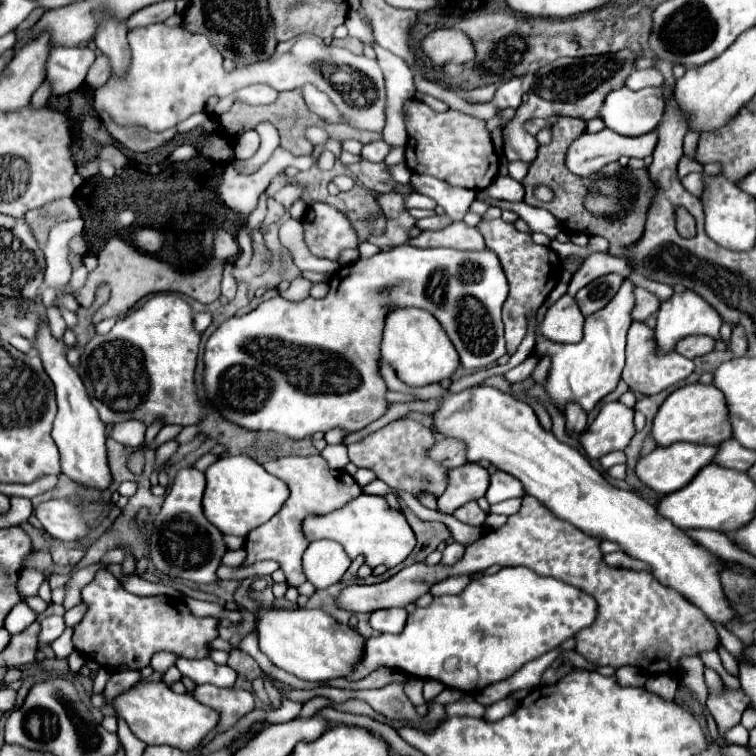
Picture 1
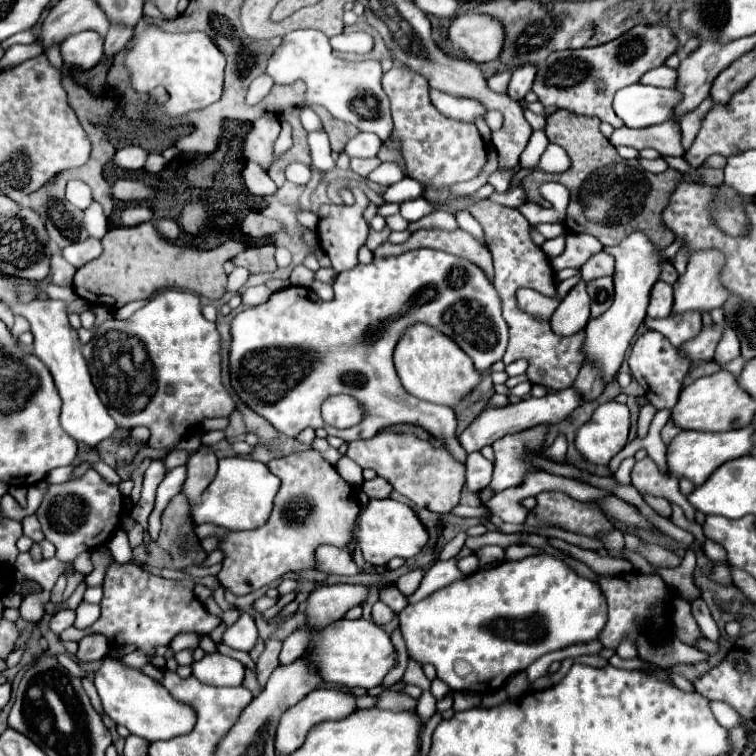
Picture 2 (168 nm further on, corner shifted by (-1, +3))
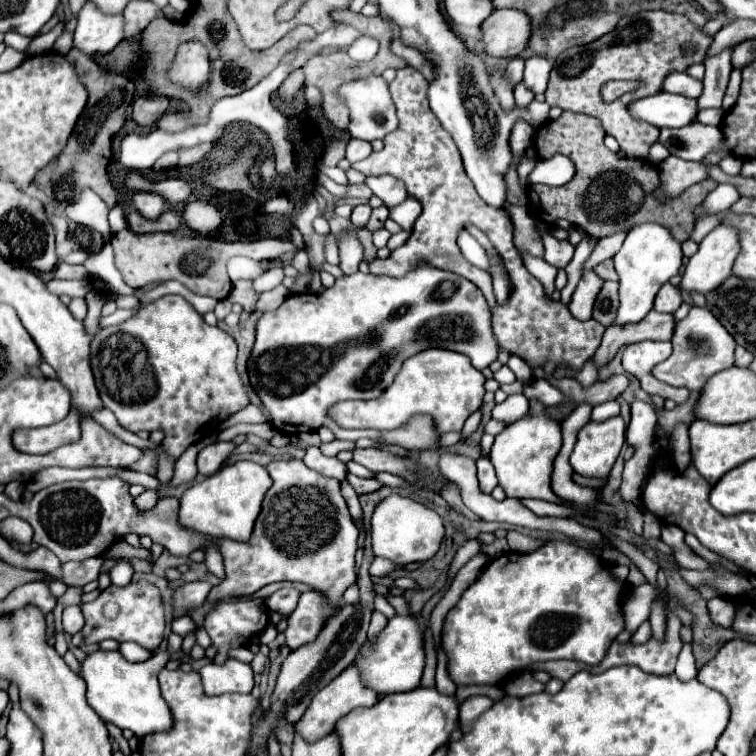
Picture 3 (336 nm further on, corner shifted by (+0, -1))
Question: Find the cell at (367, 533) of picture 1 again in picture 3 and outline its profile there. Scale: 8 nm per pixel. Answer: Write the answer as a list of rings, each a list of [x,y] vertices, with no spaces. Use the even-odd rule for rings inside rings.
[[[392,493],[388,499],[384,499],[376,507],[376,511],[372,515],[374,555],[386,557],[398,565],[406,565],[406,563],[414,563],[414,561],[428,561],[440,549],[442,539],[444,539],[444,525],[442,525],[440,515],[410,497]]]

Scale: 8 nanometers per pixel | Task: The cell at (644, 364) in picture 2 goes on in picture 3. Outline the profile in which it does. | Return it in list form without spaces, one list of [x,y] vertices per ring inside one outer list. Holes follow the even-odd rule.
[[[640,341],[626,345],[626,351],[622,355],[622,367],[628,375],[636,377],[642,385],[642,389],[648,395],[662,395],[664,399],[672,399],[676,403],[684,403],[688,399],[688,389],[684,387],[672,387],[656,377],[652,377],[652,367],[664,359],[668,359],[672,353],[670,341]]]

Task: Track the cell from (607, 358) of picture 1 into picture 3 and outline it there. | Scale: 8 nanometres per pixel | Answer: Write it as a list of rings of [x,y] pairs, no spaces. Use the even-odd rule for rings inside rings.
[[[640,223],[628,231],[628,237],[622,249],[614,255],[614,265],[620,275],[620,309],[616,325],[628,325],[642,321],[654,305],[654,297],[660,287],[674,277],[682,267],[682,249],[680,243],[672,237],[668,227],[658,223]]]

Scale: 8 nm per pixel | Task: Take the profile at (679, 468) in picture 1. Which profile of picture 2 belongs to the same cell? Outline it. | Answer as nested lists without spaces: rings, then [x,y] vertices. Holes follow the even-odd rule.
[[[753,425],[745,429],[725,433],[703,433],[703,431],[681,431],[667,447],[667,469],[675,479],[689,479],[693,485],[701,485],[721,463],[747,455],[755,441]]]

